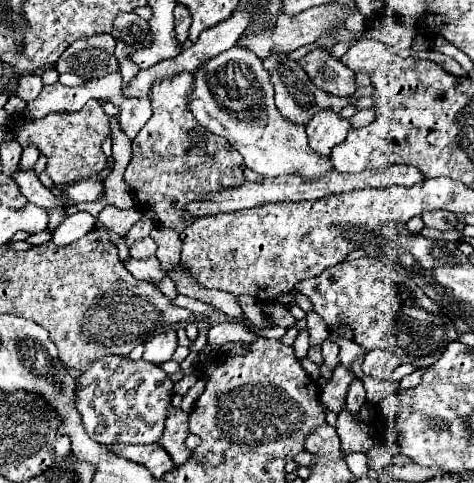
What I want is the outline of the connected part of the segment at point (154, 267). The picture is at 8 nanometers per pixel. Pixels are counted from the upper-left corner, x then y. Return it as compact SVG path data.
M147 257L147 259L127 259L123 261L127 271L141 279L141 281L159 281L165 277L165 273L159 269L159 261L155 257Z

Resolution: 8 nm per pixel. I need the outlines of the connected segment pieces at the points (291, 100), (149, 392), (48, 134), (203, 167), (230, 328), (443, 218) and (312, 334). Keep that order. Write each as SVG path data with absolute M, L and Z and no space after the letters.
M273 55L273 59L265 59L265 69L271 73L273 85L275 85L275 105L279 109L279 113L295 123L295 125L307 125L315 113L323 111L323 109L331 109L331 111L341 111L345 105L355 104L356 99L345 97L335 97L335 95L325 95L321 89L317 89L311 79L301 71L297 61L287 59L285 55Z
M107 355L91 363L87 371L83 371L77 379L77 389L75 389L75 407L81 413L83 427L87 435L105 445L113 443L157 443L165 425L165 415L167 407L171 405L171 393L173 381L165 375L165 371L159 365L147 363L143 359L133 361L129 357L119 357L119 355Z
M91 99L81 111L75 113L51 113L39 121L17 117L13 133L21 145L27 147L33 143L49 159L45 171L55 185L73 185L101 171L101 143L109 135L109 115L95 99Z
M187 71L157 79L153 83L149 93L153 117L133 139L133 155L137 157L131 159L125 171L125 181L133 191L137 209L143 215L153 215L157 225L175 229L177 233L189 225L185 219L181 219L181 211L189 199L245 183L241 153L233 149L225 139L205 131L193 119L193 115L185 111L185 95L189 93L189 83L193 83L193 75Z
M219 323L209 329L209 345L219 349L229 341L241 341L241 343L252 343L259 337L250 332L243 323Z
M427 211L427 213L421 213L421 219L425 227L433 227L439 231L451 231L457 225L455 215L449 211L431 211L431 213Z
M317 313L307 315L307 327L309 327L309 343L311 345L321 345L329 337L329 327Z

